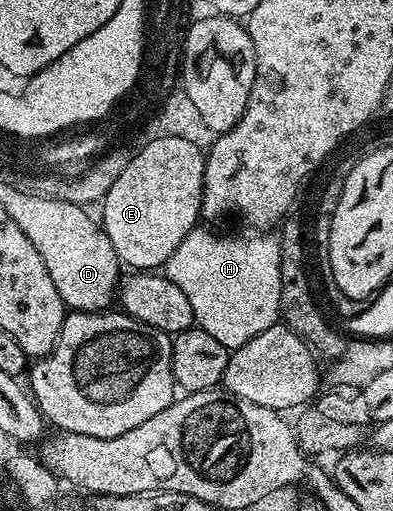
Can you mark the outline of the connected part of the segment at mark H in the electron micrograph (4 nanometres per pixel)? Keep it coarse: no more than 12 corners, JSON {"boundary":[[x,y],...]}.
{"boundary":[[195,228],[165,277],[232,352],[280,318],[282,244]]}

